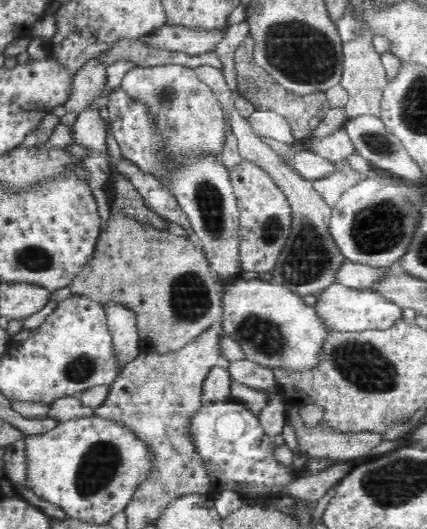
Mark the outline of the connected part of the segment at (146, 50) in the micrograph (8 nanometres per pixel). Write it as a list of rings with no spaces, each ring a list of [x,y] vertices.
[[[137,38],[117,40],[109,50],[99,53],[95,60],[102,67],[119,62],[119,60],[129,60],[134,62],[135,67],[142,66],[143,68],[177,64],[189,68],[209,65],[222,70],[222,62],[214,50],[199,56],[191,56],[185,52],[153,49]]]

